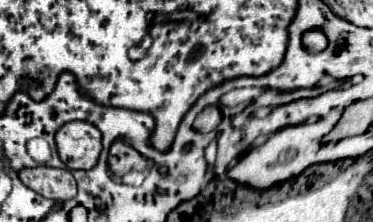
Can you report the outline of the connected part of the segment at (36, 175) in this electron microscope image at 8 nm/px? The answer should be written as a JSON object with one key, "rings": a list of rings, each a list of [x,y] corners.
{"rings":[[[39,165],[31,169],[21,169],[17,175],[23,185],[53,201],[67,201],[77,195],[77,185],[69,169]]]}

